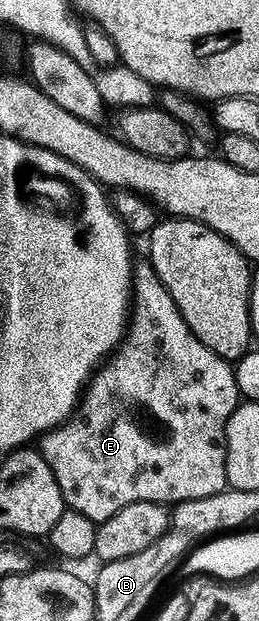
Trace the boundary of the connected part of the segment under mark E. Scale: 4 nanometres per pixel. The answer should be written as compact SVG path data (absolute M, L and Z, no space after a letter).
M141 261L133 269L133 294L125 336L121 338L116 351L112 352L90 375L75 414L60 423L58 427L52 427L50 431L46 431L44 435L40 436L39 450L41 456L47 461L47 465L51 465L51 473L55 473L55 481L59 481L59 489L65 498L66 508L83 513L83 517L87 517L95 524L107 521L107 517L111 517L111 513L119 513L119 509L123 509L123 505L131 505L135 501L176 505L195 497L211 497L211 493L219 493L226 490L227 487L225 481L225 426L231 413L237 408L238 402L239 392L230 360L218 357L214 351L207 349L207 345L203 345L203 341L199 341L199 337L195 337L195 333L191 333L187 321L183 321L183 313L179 313L179 305L175 305L171 293L167 293L163 281L159 281L153 266L147 261Z

